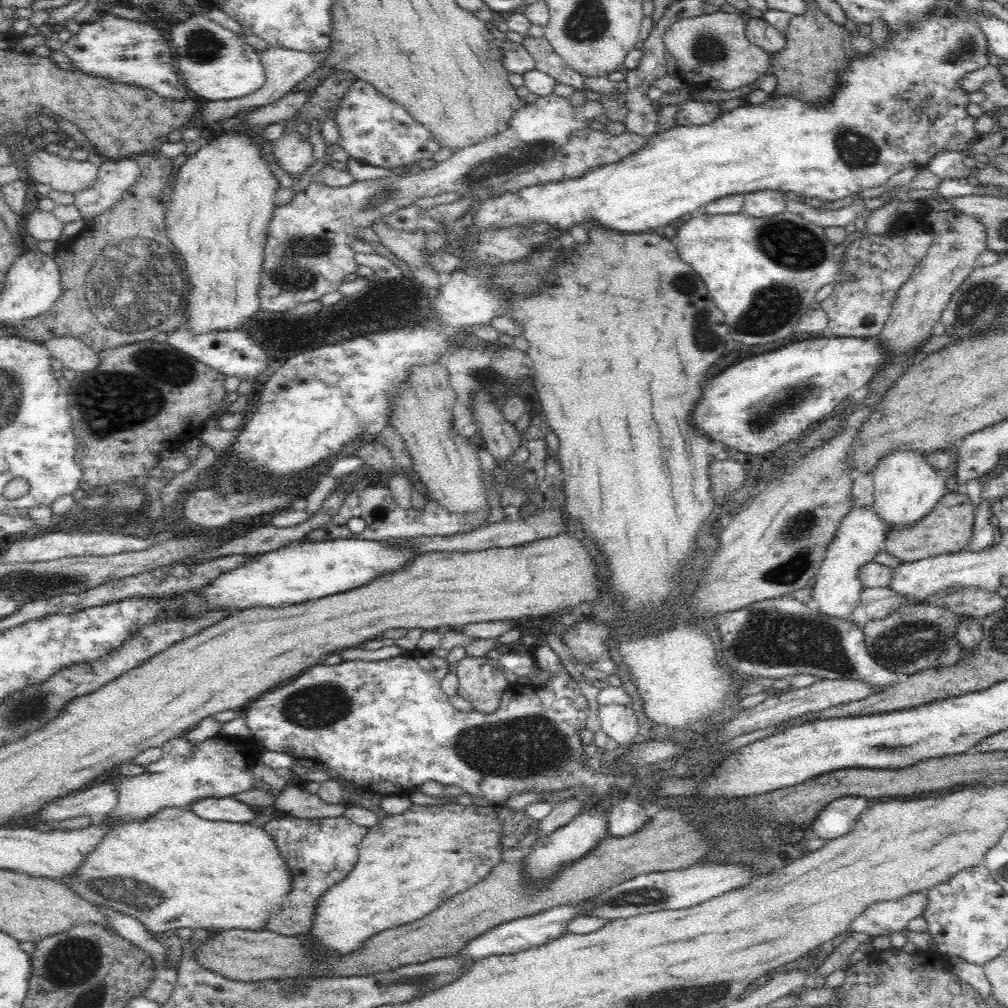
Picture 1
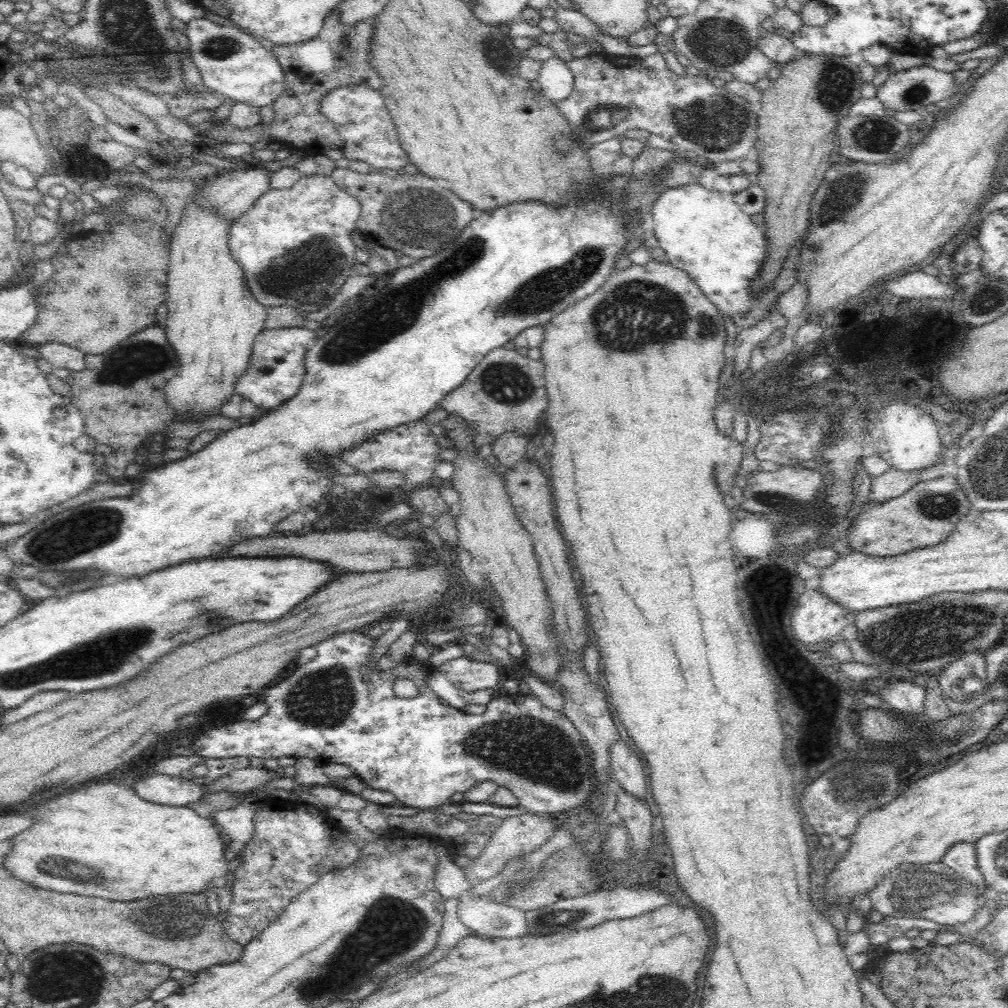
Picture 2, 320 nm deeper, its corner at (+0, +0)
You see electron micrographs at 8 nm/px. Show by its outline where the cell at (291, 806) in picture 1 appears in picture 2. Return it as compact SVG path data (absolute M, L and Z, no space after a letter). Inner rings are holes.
M250 767L232 770L230 774L224 774L218 780L212 780L208 784L202 784L205 793L214 792L243 792L250 794L254 788L264 784L266 780L276 780L276 773L269 771L266 767Z

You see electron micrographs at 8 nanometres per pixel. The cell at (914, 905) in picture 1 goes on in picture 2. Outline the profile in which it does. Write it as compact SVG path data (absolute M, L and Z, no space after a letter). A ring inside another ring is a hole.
M941 860L928 864L898 864L869 893L871 904L878 912L882 912L883 916L922 917L942 926L969 921L986 906L987 900L993 895L986 882L972 884L948 868Z

